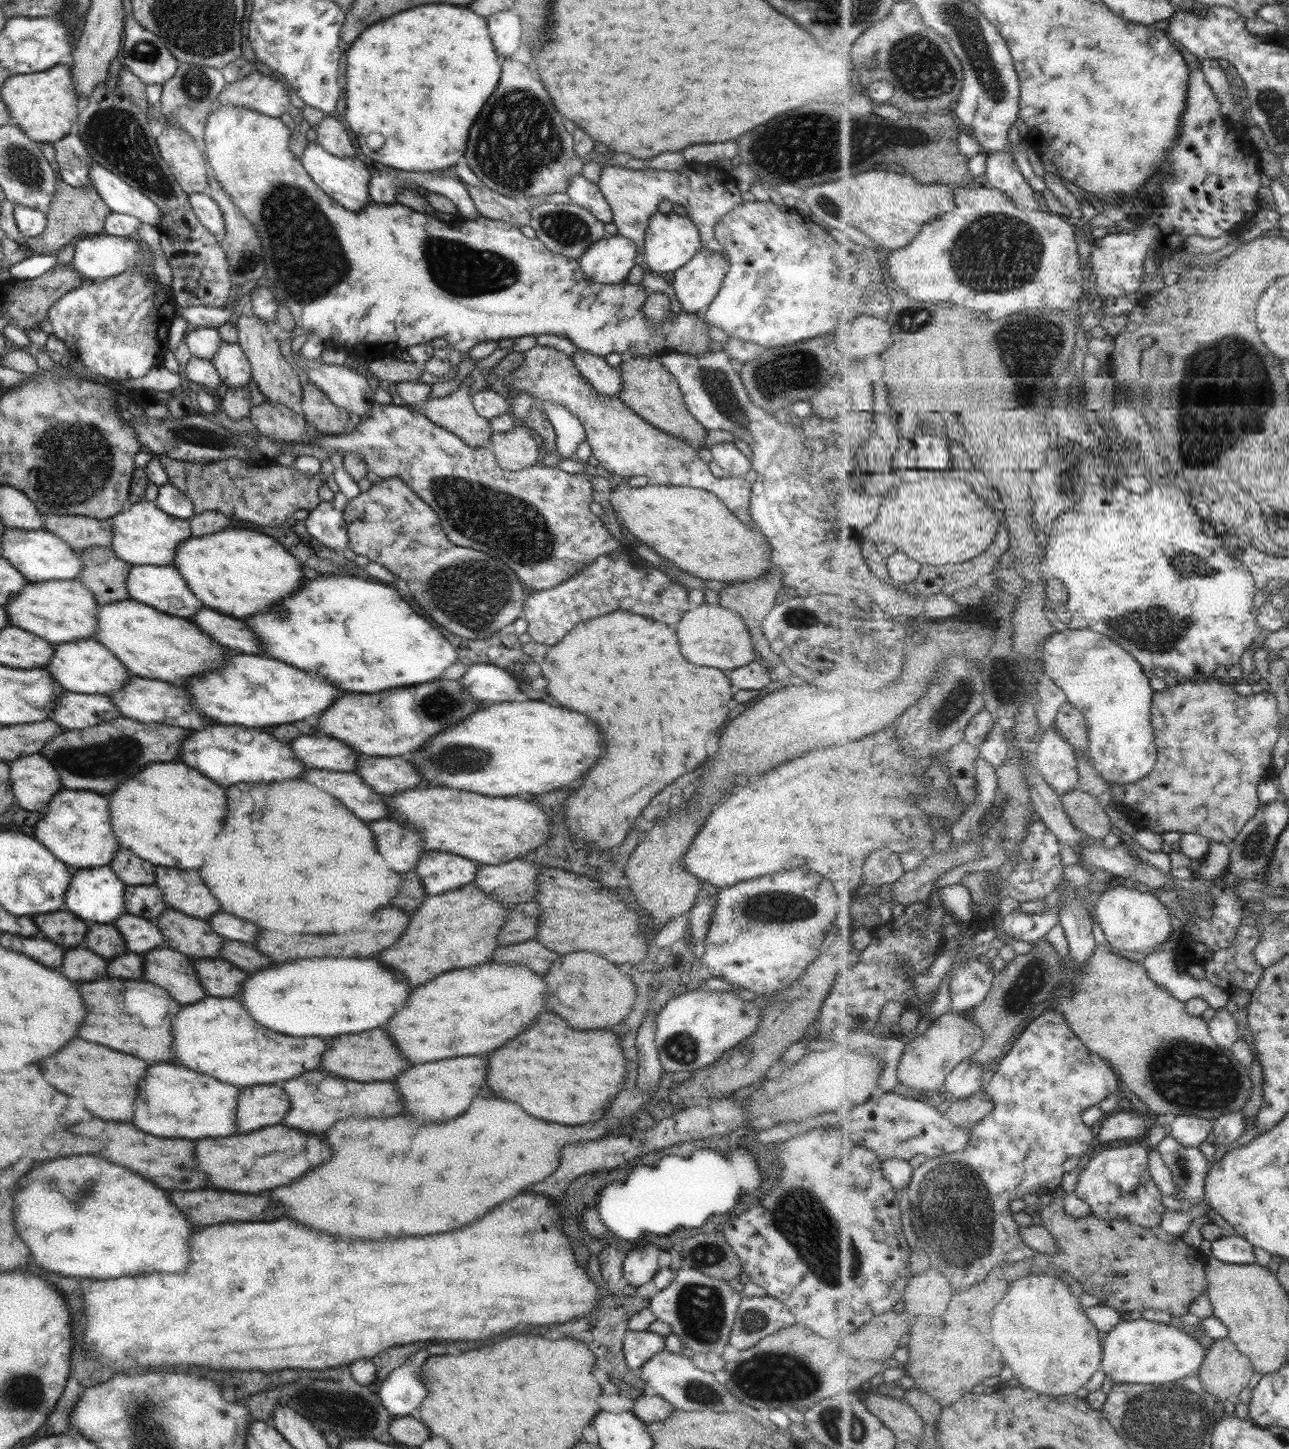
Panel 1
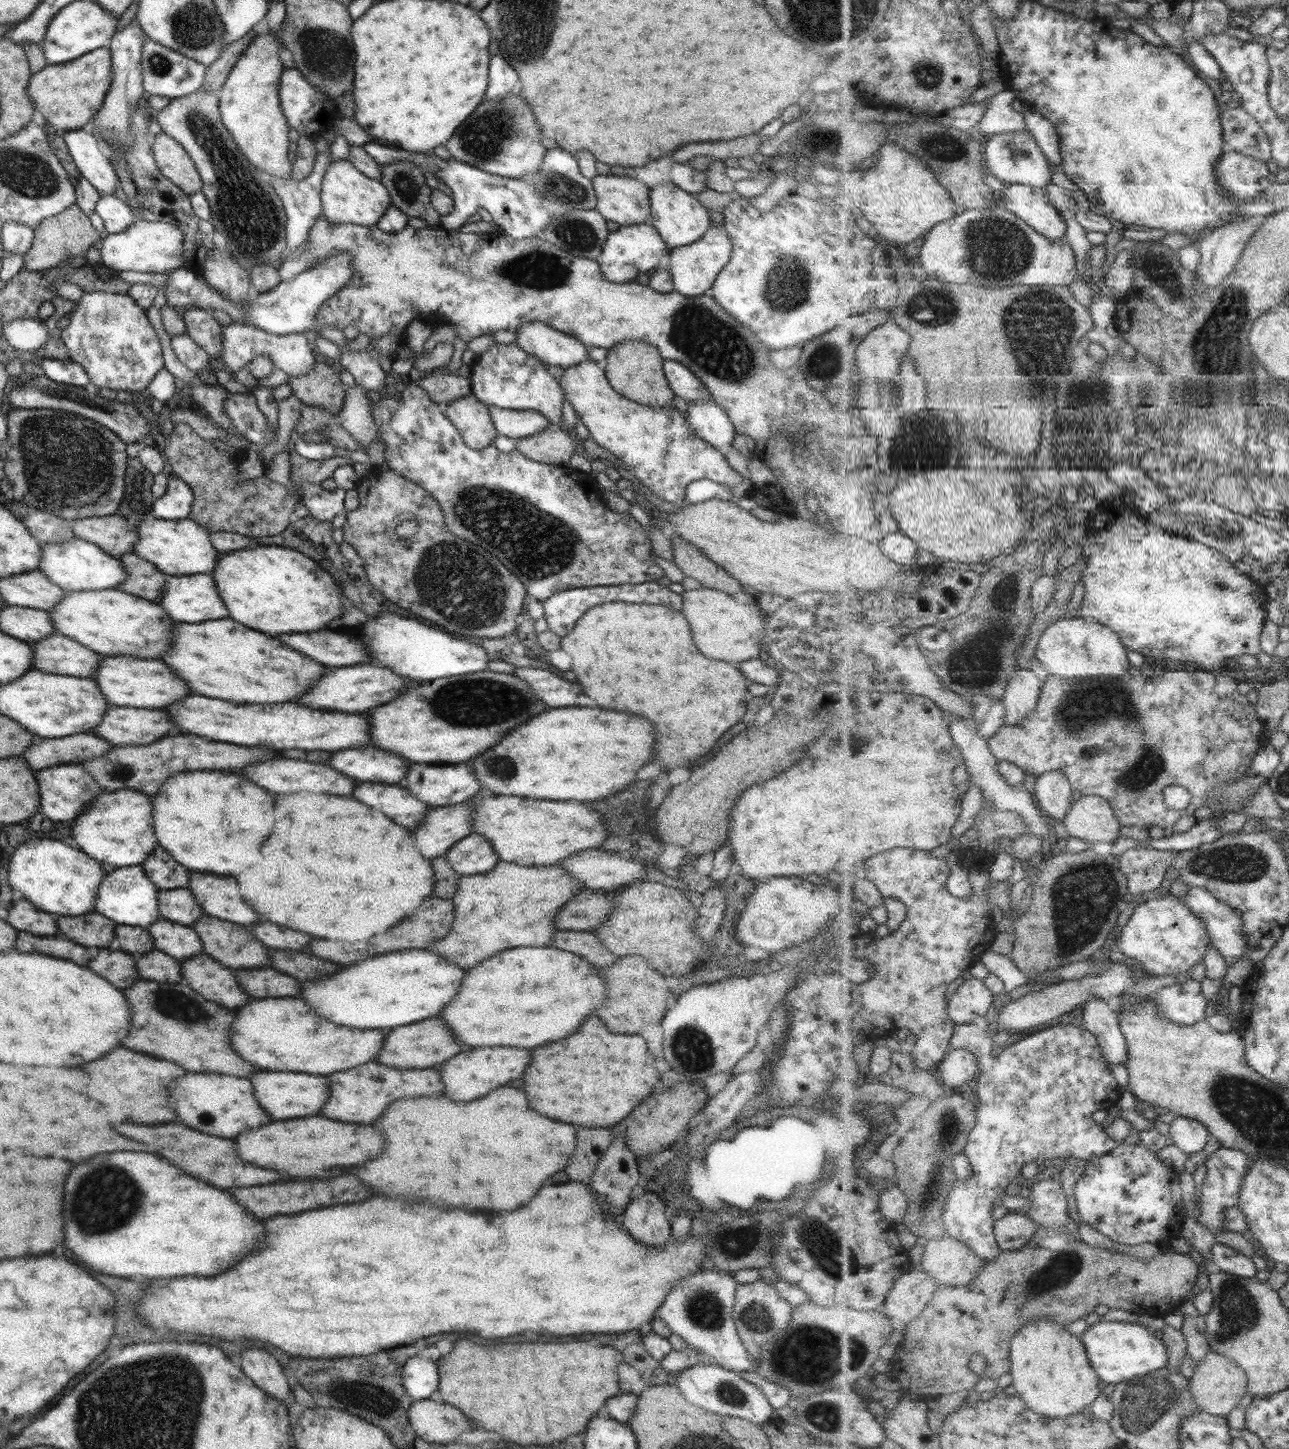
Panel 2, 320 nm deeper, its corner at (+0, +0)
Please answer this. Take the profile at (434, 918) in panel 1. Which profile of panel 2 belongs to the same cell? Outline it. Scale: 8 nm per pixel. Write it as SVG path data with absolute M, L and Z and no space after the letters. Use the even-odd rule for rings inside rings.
M497 861L496 865L483 874L472 874L458 878L456 893L453 895L454 919L451 930L431 946L433 952L446 958L446 962L455 963L463 970L479 964L482 960L509 948L517 947L547 947L555 934L554 916L557 911L571 900L580 886L565 870L551 866L521 866L520 864Z

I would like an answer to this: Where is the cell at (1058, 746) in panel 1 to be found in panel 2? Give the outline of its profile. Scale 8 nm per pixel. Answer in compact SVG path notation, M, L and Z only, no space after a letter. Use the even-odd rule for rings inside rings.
M1053 770L1032 780L1030 786L1039 808L1047 816L1063 821L1073 802L1070 780L1060 770Z

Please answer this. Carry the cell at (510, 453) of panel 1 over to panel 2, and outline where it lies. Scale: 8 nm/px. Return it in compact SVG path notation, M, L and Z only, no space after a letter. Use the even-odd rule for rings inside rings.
M555 425L537 434L515 439L514 448L535 462L567 467L569 456L574 454L575 443L569 430Z

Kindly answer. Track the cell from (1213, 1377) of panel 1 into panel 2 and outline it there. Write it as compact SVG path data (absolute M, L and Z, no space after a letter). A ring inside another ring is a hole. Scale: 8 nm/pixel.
M1212 1350L1194 1369L1189 1384L1189 1392L1193 1392L1198 1410L1226 1418L1239 1406L1239 1402L1243 1400L1247 1391L1248 1376L1245 1370L1238 1366L1232 1358Z

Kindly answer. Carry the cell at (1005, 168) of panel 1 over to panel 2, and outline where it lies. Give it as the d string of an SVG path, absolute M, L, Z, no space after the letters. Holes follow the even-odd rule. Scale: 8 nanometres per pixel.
M1004 184L1006 187L1001 194L1007 209L1014 211L1019 218L1022 218L1029 226L1044 234L1051 240L1059 240L1065 236L1068 224L1066 218L1048 197L1048 192L1043 187L1031 187L1019 184Z

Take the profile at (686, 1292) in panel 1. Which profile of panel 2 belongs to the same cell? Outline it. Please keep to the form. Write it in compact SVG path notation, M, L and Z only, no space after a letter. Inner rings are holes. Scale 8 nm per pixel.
M710 1269L696 1272L682 1278L667 1293L654 1318L665 1322L670 1332L682 1338L691 1348L708 1354L711 1364L734 1372L757 1372L758 1364L741 1344L732 1319L735 1285L733 1277L725 1272Z

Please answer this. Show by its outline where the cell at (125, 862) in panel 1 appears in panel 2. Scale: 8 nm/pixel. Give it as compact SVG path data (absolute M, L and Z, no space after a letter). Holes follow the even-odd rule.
M157 846L141 864L143 872L159 890L188 888L188 871L182 864L177 864L165 850Z

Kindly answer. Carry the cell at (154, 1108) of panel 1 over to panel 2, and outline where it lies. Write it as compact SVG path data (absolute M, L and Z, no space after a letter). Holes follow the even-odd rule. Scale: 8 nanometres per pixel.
M185 1074L171 1086L169 1094L175 1098L177 1120L203 1134L235 1138L243 1130L269 1124L269 1116L259 1108L251 1084L245 1078L221 1074Z

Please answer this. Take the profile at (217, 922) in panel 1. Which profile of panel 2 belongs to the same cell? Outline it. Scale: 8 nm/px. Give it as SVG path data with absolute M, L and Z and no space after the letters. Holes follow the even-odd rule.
M257 922L249 925L248 928L252 932L252 936L255 935L255 938L269 949L301 950L311 942L311 936L271 924L271 922L263 922L263 924Z

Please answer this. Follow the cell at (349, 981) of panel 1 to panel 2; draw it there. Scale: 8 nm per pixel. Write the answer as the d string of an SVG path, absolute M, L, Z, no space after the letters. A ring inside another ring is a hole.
M411 950L411 952L395 952L395 954L381 954L375 958L367 958L367 962L353 964L335 976L321 978L317 982L300 981L301 996L295 997L301 1002L311 1004L311 1008L319 1016L327 1016L327 1020L351 1028L395 1028L411 1022L419 1022L431 1016L437 1016L441 1008L451 1002L459 990L461 980L465 978L465 970L438 954L429 954L425 950Z

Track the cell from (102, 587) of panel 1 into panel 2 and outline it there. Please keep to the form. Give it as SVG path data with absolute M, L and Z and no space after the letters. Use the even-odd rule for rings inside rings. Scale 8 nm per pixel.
M133 553L125 554L119 557L119 560L127 571L127 578L115 590L147 599L153 603L162 599L163 583L165 583L165 575L162 572Z

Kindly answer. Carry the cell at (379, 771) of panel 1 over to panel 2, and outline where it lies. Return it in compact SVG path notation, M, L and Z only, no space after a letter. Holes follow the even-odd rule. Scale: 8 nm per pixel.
M411 764L405 776L405 790L429 807L447 807L469 801L481 790L470 764L429 766Z

